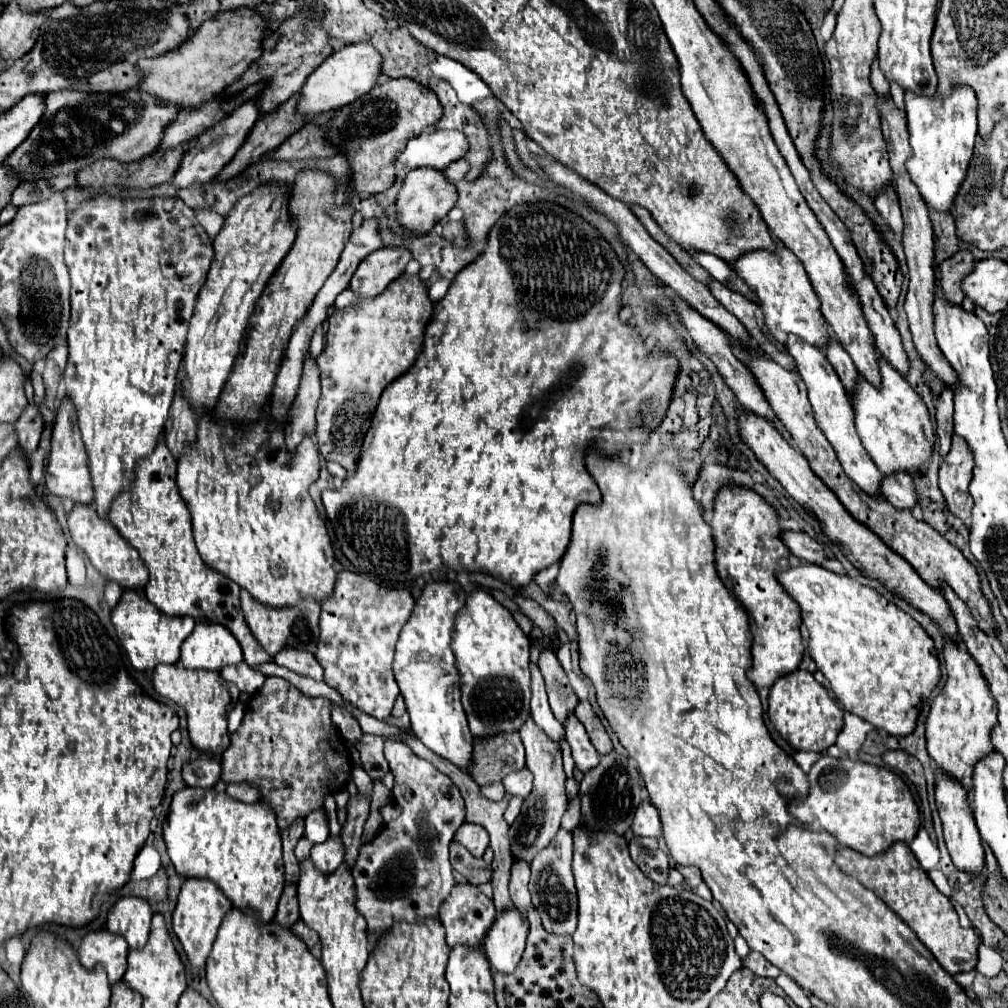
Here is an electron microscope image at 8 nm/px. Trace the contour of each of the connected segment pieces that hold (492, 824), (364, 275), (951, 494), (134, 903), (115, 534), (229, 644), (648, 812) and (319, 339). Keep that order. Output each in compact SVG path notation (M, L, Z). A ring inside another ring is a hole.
M409 739L409 747L411 747L411 749L413 749L421 759L427 759L427 761L433 763L439 771L443 771L445 775L451 777L451 781L459 787L459 791L461 791L461 795L463 795L463 799L465 799L467 821L471 821L471 823L479 823L479 825L483 825L483 827L489 831L489 835L491 835L491 843L489 843L489 847L493 849L493 855L495 855L495 859L493 859L493 879L491 879L493 893L495 893L493 903L495 903L497 911L507 909L507 907L511 905L509 889L507 889L507 887L509 887L509 869L511 869L511 865L513 865L513 855L511 855L511 849L509 849L509 835L507 835L509 825L507 825L507 821L503 819L503 811L505 811L505 807L507 807L507 799L503 799L503 801L499 801L499 803L493 803L493 801L489 801L487 797L483 797L481 791L479 791L479 787L477 787L477 783L475 783L475 781L465 773L465 771L453 767L453 763L449 763L449 761L443 761L439 755L435 755L433 751L429 751L421 741L417 741L417 739Z
M381 247L379 251L371 253L359 263L351 279L351 287L337 295L335 307L341 309L357 299L377 297L393 279L405 271L409 261L411 251L407 247Z
M953 433L953 443L951 451L943 459L939 467L939 489L947 501L949 511L963 519L965 523L969 521L973 499L967 491L971 483L971 471L973 471L973 453L967 447L965 439Z
M121 897L107 915L107 929L123 935L131 949L143 947L149 937L151 905L141 897Z
M75 503L69 517L67 517L73 541L77 547L81 547L89 561L95 565L95 569L111 581L117 581L121 587L125 589L139 589L147 583L147 567L141 561L139 553L119 535L119 531L109 523L109 519L99 517L93 503L85 505L85 503Z
M197 623L181 645L179 663L187 669L221 671L221 667L237 665L239 661L243 661L243 653L237 639L219 623Z
M645 797L645 799L637 805L637 811L635 811L635 819L633 819L631 829L633 829L635 835L641 835L641 837L653 837L653 835L659 835L659 833L661 833L659 813L657 813L657 809L651 805L649 797Z
M319 325L319 327L315 329L315 333L313 333L313 337L311 337L311 347L309 347L309 351L311 351L311 355L313 355L313 357L317 357L317 355L323 351L324 342L325 333L323 325Z

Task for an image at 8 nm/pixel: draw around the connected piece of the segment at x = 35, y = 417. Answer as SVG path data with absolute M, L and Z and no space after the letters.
M27 405L19 421L15 423L15 427L17 427L17 437L19 437L19 447L27 455L31 455L39 447L39 437L43 431L43 417L39 409L35 405Z

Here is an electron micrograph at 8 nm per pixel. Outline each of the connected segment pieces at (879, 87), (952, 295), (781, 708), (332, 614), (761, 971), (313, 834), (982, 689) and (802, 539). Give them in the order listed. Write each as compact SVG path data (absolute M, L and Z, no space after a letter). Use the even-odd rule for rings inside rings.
M876 57L876 59L873 62L873 65L871 66L871 75L870 75L870 81L871 85L874 89L874 91L878 95L886 95L890 94L890 85L887 79L885 78L884 74L881 73L881 69L879 67L879 60Z
M961 249L939 265L939 271L941 271L939 287L945 291L947 301L951 301L955 305L963 303L965 295L961 291L961 279L965 279L973 271L975 263L977 261L975 261L973 253L967 249Z
M793 671L783 675L769 693L769 719L779 735L793 747L803 751L823 753L831 747L843 727L843 709L829 697L827 689L809 673L809 671Z
M347 569L337 573L333 593L321 603L321 635L315 657L325 669L325 683L333 687L343 701L381 721L391 715L399 695L391 663L399 631L411 615L413 605L415 601L407 588L383 587Z
M751 951L745 959L743 959L743 967L747 967L747 969L751 969L755 975L759 975L759 977L771 977L771 979L775 979L781 971L773 965L773 963L769 963L761 953L755 953L755 951Z
M315 809L305 817L305 835L313 843L323 843L329 837L329 821L325 809Z
M955 643L945 645L945 669L947 683L943 691L935 697L925 729L927 729L927 753L935 761L937 769L953 777L965 791L973 789L973 769L983 755L993 753L993 745L989 743L989 731L997 723L997 703L983 683L981 669L965 649Z
M783 531L783 543L789 547L789 551L799 557L805 563L821 565L825 561L823 547L811 539L807 533L795 533L795 531Z

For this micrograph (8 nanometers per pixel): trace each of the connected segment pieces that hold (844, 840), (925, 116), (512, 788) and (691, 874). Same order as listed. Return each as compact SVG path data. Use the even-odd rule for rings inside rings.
M823 755L809 771L809 783L811 783L811 791L805 799L801 801L791 801L789 803L789 813L799 819L801 823L807 825L819 825L823 831L831 833L841 845L863 853L863 855L877 855L887 851L893 843L897 841L905 841L911 843L921 827L921 815L919 815L919 807L913 799L913 793L909 789L909 785L891 769L887 767L877 767L871 763L863 763L859 759L849 759L849 757L829 757Z
M955 85L947 97L939 93L929 97L905 91L905 113L911 143L911 157L905 161L905 167L927 205L937 211L949 211L973 155L977 135L975 91L965 85Z
M523 767L521 771L509 773L503 779L503 785L505 785L507 793L513 793L513 795L525 799L529 795L529 791L531 791L531 785L533 785L533 773L527 767Z
M677 867L677 869L683 873L685 883L687 883L691 889L695 889L695 887L701 883L701 873L699 873L699 869L695 869L695 867Z

